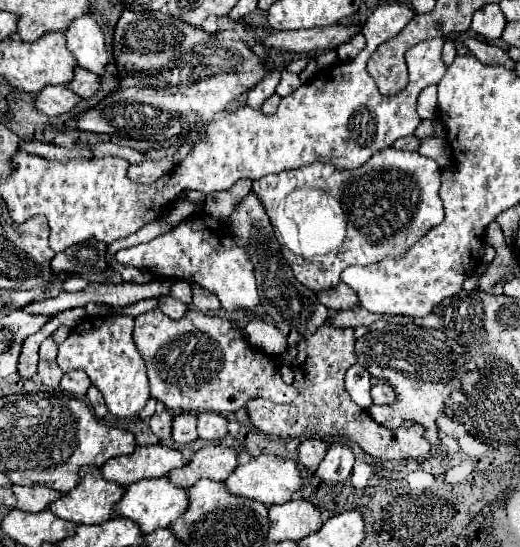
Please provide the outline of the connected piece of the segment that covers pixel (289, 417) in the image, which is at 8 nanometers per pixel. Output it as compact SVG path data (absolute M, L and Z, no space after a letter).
M323 324L313 336L297 342L297 356L291 362L295 372L293 386L299 390L299 396L293 404L269 404L259 408L259 400L251 398L247 402L247 414L251 424L269 436L281 438L299 438L315 436L321 440L341 438L341 442L353 442L365 450L375 460L407 460L423 458L429 452L429 442L425 440L423 426L397 428L389 430L377 424L367 410L359 408L349 394L345 392L345 372L357 362L353 352L355 336L351 328L335 328Z

